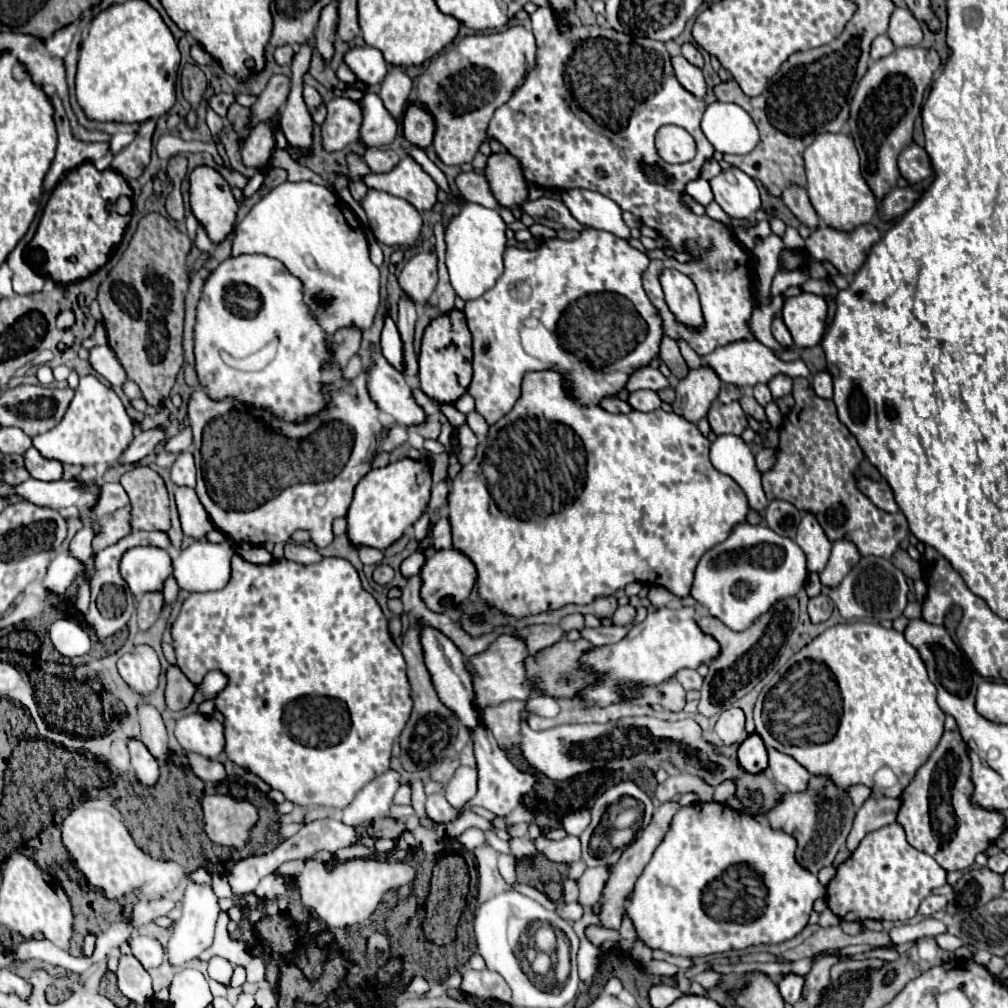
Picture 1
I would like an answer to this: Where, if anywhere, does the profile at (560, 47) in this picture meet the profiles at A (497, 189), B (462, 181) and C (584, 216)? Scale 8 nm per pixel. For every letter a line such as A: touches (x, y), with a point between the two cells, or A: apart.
A: touches (519, 163)
B: apart
C: touches (596, 192)

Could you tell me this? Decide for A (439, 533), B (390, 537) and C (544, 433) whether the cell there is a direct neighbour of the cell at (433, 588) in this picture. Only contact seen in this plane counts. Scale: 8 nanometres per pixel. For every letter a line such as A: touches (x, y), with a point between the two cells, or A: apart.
A: touches (443, 548)
B: apart
C: touches (470, 560)

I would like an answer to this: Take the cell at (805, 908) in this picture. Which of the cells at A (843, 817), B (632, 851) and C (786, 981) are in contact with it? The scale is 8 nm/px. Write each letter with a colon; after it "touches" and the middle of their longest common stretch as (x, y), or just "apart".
A: touches (796, 847)
B: touches (654, 849)
C: apart

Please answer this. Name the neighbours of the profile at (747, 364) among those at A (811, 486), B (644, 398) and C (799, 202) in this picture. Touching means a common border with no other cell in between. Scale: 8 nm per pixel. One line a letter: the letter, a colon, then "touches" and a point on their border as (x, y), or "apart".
A: touches (801, 376)
B: apart
C: apart

